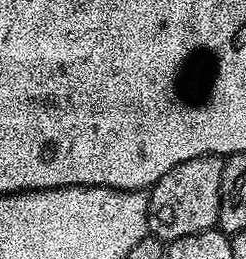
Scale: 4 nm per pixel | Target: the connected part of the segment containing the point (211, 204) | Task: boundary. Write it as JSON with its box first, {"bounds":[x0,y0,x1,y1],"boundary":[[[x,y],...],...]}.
{"bounds":[147,155,224,241],"boundary":[[[203,155],[174,165],[174,169],[147,192],[149,232],[159,239],[171,241],[190,237],[190,233],[213,230],[218,224],[223,168],[224,159],[219,155]]]}

